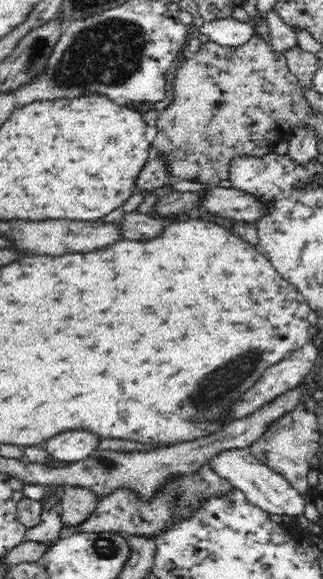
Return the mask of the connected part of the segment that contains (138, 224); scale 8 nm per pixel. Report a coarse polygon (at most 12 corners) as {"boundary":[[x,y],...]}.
{"boundary":[[135,211],[125,214],[124,239],[160,236],[168,220]]}

